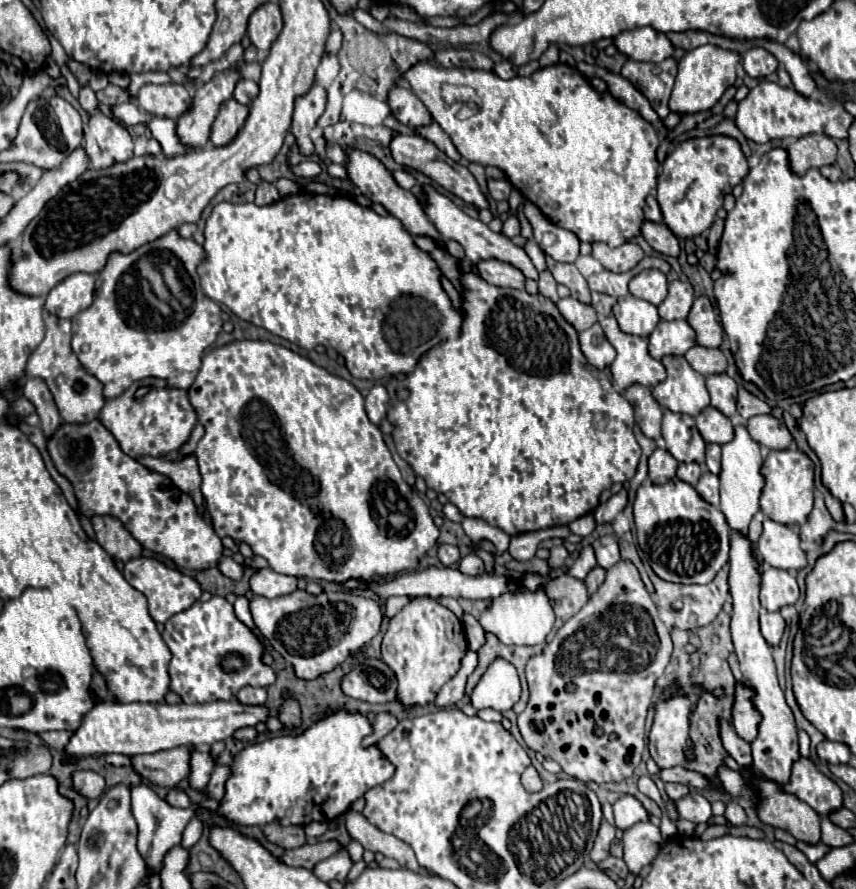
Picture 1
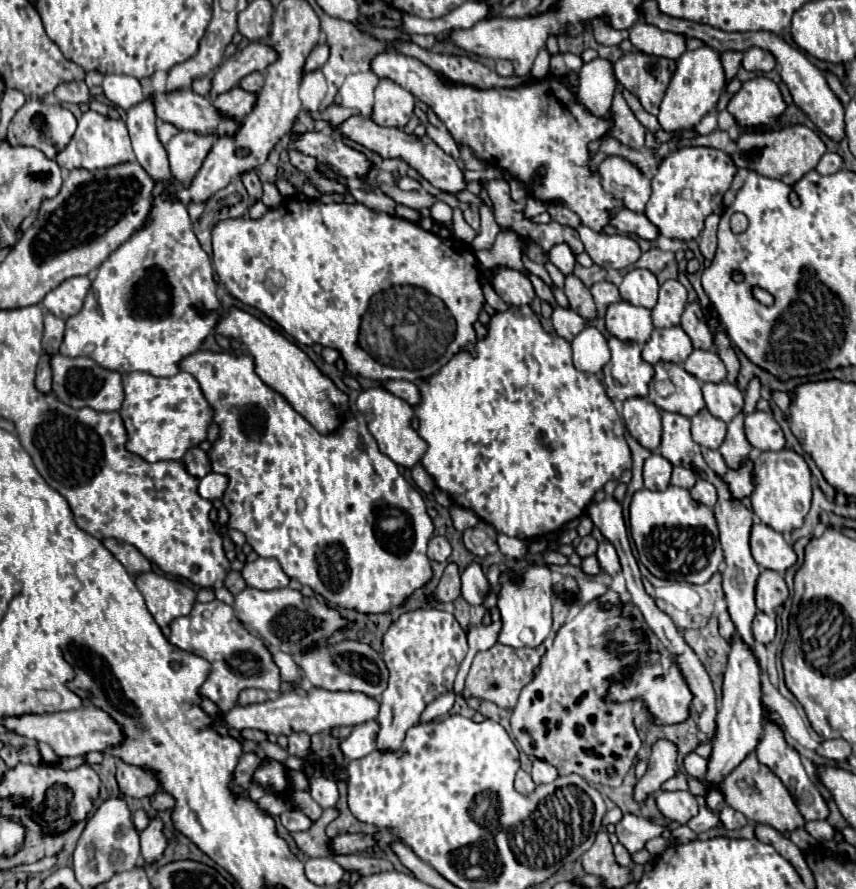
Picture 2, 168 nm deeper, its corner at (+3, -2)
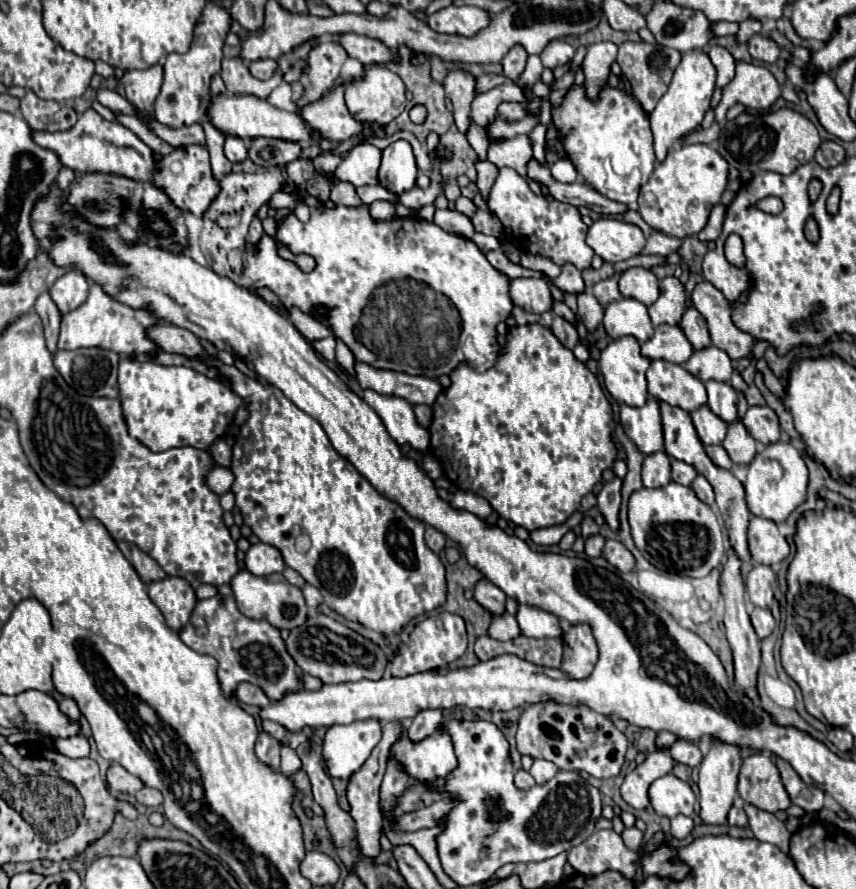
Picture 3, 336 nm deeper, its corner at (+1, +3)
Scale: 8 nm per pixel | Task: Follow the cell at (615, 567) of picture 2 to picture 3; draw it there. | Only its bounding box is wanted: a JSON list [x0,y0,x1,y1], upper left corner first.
[602,539,636,573]

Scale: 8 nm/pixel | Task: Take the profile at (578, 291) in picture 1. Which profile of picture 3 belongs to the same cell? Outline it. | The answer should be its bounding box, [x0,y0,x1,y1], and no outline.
[578,291,604,333]

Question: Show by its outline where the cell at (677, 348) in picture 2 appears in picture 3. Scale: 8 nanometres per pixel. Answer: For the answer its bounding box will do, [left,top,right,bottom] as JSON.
[642,325,692,365]

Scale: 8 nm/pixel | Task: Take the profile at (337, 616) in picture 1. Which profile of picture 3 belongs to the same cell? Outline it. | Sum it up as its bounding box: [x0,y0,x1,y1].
[230,569,308,631]

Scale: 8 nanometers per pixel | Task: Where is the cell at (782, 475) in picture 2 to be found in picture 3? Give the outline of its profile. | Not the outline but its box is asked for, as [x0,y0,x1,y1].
[744,443,808,523]

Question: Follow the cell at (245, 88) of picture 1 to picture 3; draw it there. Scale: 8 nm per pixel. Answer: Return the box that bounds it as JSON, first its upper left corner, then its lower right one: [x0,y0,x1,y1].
[248,59,278,79]

